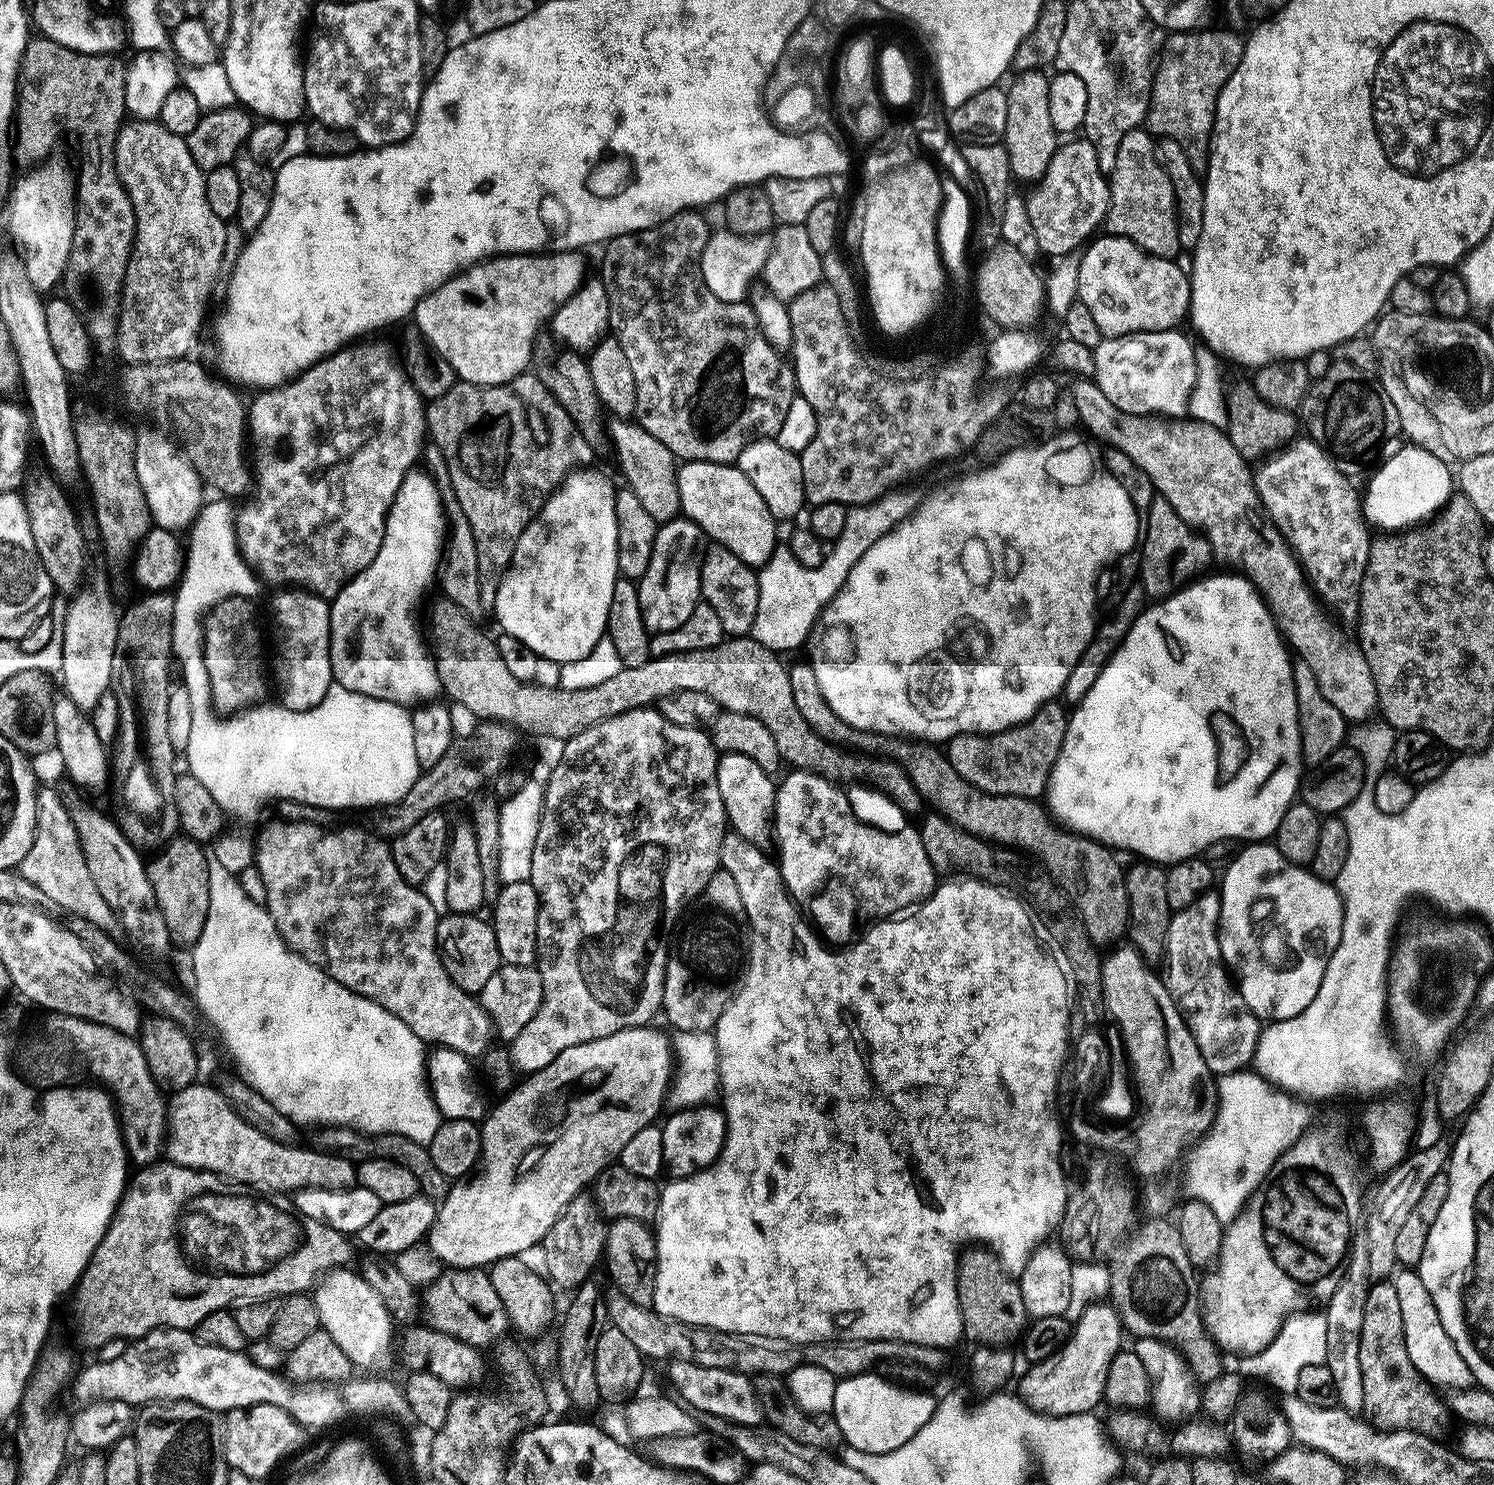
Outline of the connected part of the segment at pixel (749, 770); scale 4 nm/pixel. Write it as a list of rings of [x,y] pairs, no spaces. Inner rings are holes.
[[[725,752],[717,759],[718,794],[722,794],[722,806],[731,831],[750,842],[755,848],[767,849],[774,840],[776,815],[776,789],[773,777],[765,772],[763,763],[746,754]]]

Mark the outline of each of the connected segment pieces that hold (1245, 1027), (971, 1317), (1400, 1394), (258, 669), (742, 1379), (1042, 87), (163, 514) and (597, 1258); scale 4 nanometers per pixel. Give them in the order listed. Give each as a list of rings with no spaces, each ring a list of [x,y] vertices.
[[[1209,890],[1181,912],[1173,912],[1166,949],[1168,992],[1213,1074],[1247,1069],[1262,1031],[1261,1021],[1246,1006],[1233,977],[1228,972],[1220,976],[1226,965],[1220,956],[1219,927],[1220,893]]]
[[[987,1249],[965,1251],[958,1264],[957,1288],[963,1314],[963,1337],[983,1347],[1006,1348],[1015,1341],[1017,1343],[1030,1322],[1021,1294],[1022,1286],[1013,1281],[1015,1279],[1002,1268],[995,1253]]]
[[[1376,1282],[1368,1289],[1368,1297],[1366,1298],[1365,1314],[1362,1315],[1362,1332],[1361,1332],[1361,1350],[1359,1351],[1359,1361],[1362,1368],[1362,1402],[1364,1403],[1362,1416],[1367,1423],[1371,1424],[1373,1429],[1380,1432],[1416,1432],[1419,1436],[1430,1436],[1440,1438],[1449,1431],[1450,1426],[1436,1426],[1438,1420],[1438,1406],[1434,1406],[1434,1398],[1429,1392],[1424,1392],[1424,1387],[1428,1385],[1428,1381],[1423,1372],[1420,1372],[1414,1362],[1410,1362],[1410,1354],[1406,1350],[1406,1338],[1402,1330],[1402,1302],[1398,1298],[1398,1290],[1395,1283],[1392,1282]]]
[[[230,596],[208,609],[202,620],[203,658],[212,691],[210,704],[217,713],[224,712],[220,714],[240,714],[267,701],[264,700],[268,696],[268,680],[264,677],[264,640],[260,637],[260,624],[256,621],[256,608],[252,603],[247,596]]]
[[[681,1358],[673,1359],[668,1366],[668,1376],[672,1379],[673,1386],[680,1391],[681,1398],[679,1397],[679,1399],[689,1409],[695,1410],[697,1413],[706,1412],[721,1415],[722,1418],[738,1424],[756,1426],[761,1423],[760,1402],[756,1399],[753,1381],[744,1373],[731,1372],[721,1368],[707,1368],[701,1364],[695,1364],[692,1360]]]
[[[1024,70],[1019,73],[1020,77],[1013,82],[1012,85],[1007,85],[1005,98],[1005,126],[1004,135],[1002,137],[1002,143],[1004,148],[1008,151],[1008,166],[1012,170],[1012,175],[1017,181],[1019,180],[1032,180],[1031,182],[1037,181],[1041,176],[1044,175],[1044,171],[1048,168],[1048,162],[1052,157],[1052,153],[1056,150],[1058,146],[1058,136],[1054,131],[1052,123],[1050,122],[1050,110],[1048,109],[1048,82],[1049,77],[1047,75],[1043,76],[1043,71],[1040,70]]]
[[[148,432],[141,440],[139,437],[135,441],[134,466],[153,525],[171,530],[184,527],[187,529],[200,515],[202,507],[202,481],[189,464],[188,457],[182,454],[179,447],[176,449],[166,437],[159,436],[156,432]]]
[[[581,1194],[572,1199],[554,1222],[554,1226],[550,1226],[542,1241],[544,1264],[548,1267],[547,1275],[551,1283],[561,1284],[569,1290],[575,1290],[585,1283],[589,1279],[588,1274],[592,1266],[601,1263],[606,1233],[608,1233],[606,1217],[600,1211],[600,1205],[596,1200],[588,1194]]]

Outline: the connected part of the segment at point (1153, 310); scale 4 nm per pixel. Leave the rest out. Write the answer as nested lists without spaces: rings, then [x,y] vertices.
[[[1101,234],[1080,256],[1079,303],[1090,310],[1101,337],[1129,336],[1135,332],[1170,332],[1185,323],[1192,305],[1192,282],[1175,259],[1151,256],[1121,236]]]

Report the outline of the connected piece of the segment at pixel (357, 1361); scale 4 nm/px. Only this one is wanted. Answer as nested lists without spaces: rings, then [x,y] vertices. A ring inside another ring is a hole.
[[[350,1268],[331,1269],[326,1279],[317,1283],[313,1300],[318,1306],[321,1327],[338,1343],[349,1361],[357,1367],[380,1357],[388,1348],[388,1338],[394,1324],[381,1296],[357,1271]]]

